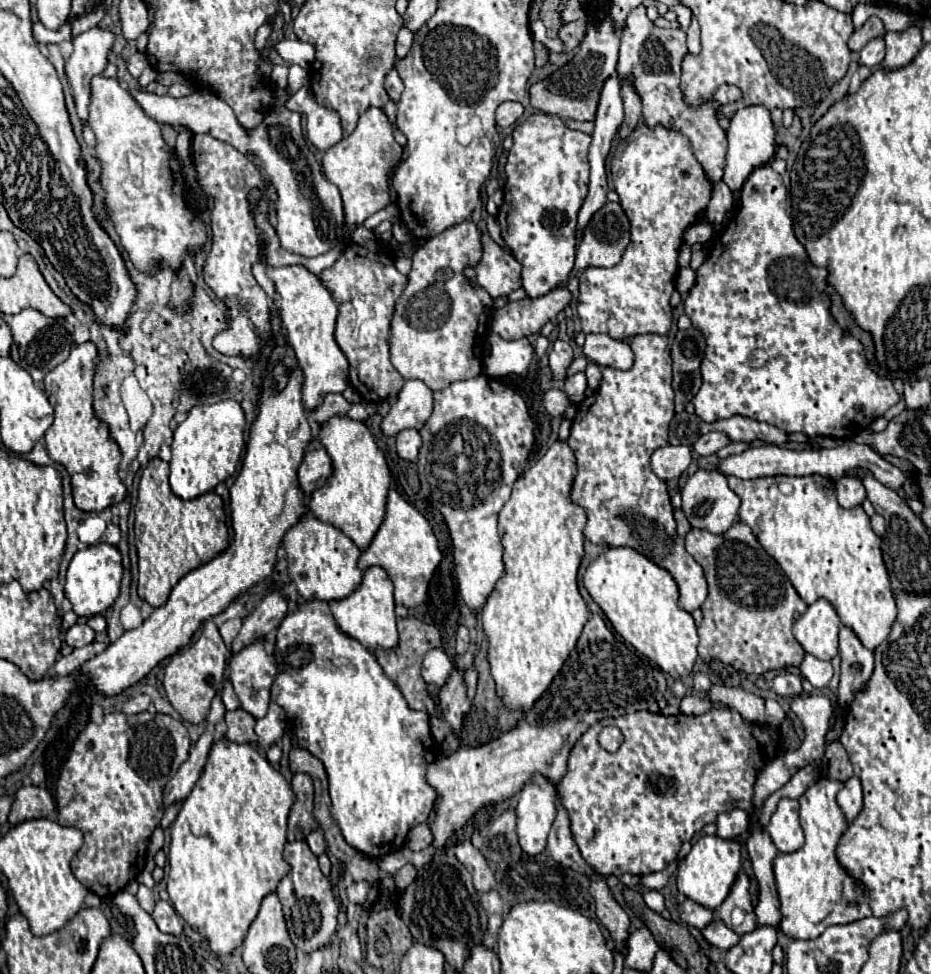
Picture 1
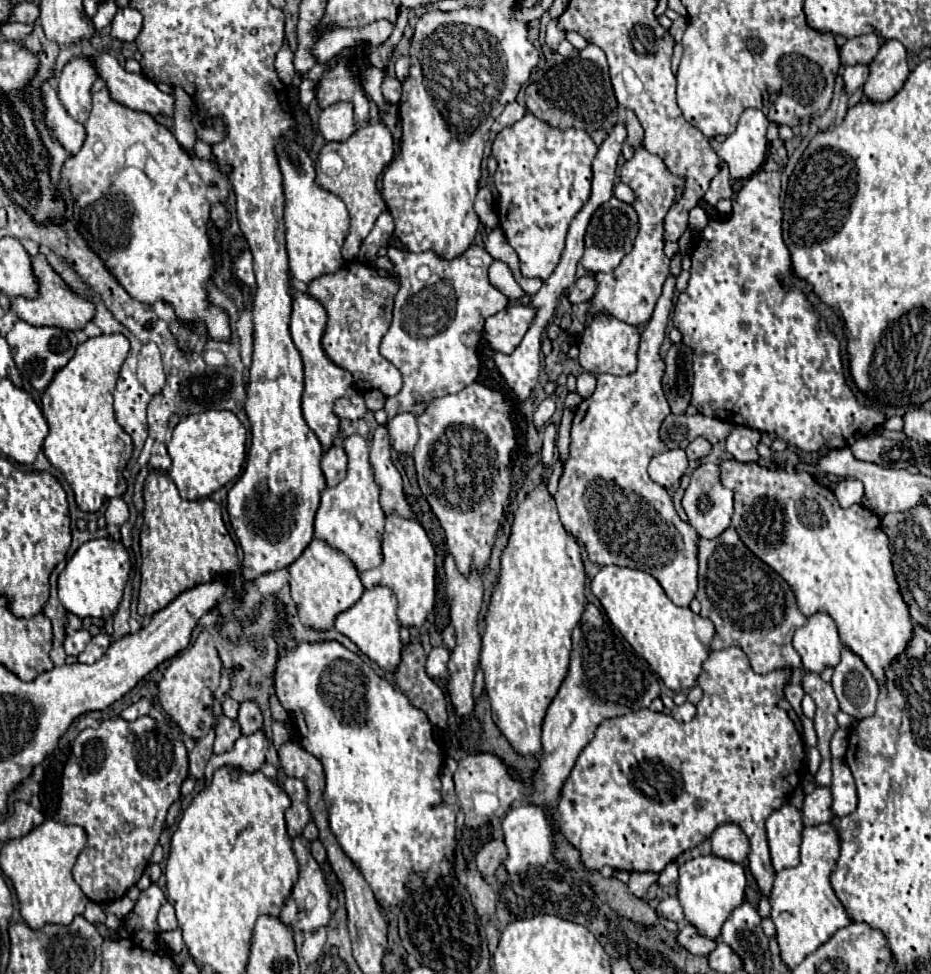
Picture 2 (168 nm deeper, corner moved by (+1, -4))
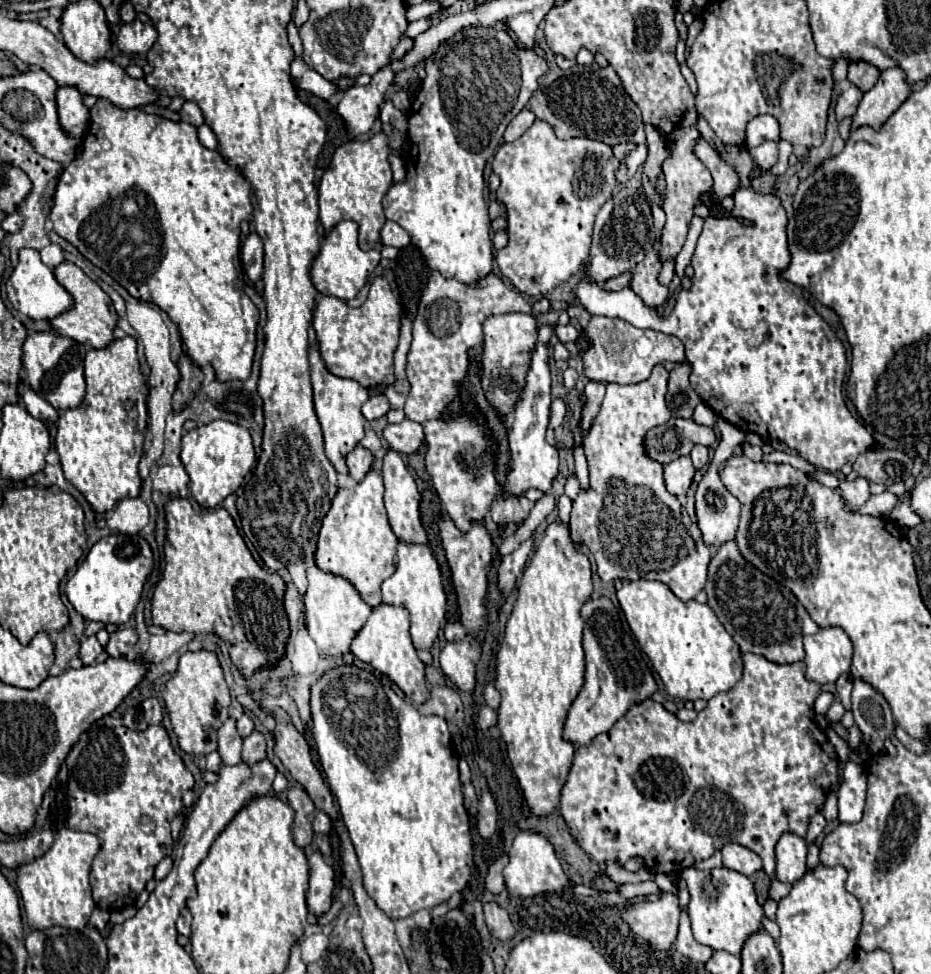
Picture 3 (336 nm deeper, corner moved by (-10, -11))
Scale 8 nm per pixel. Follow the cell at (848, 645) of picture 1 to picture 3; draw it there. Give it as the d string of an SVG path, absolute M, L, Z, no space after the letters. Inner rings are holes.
M856 678L852 690L852 716L860 732L870 740L872 752L884 752L882 744L894 728L892 710L886 698L866 680Z

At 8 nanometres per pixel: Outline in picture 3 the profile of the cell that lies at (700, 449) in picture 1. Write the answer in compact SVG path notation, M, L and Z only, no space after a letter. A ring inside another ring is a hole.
M694 446L692 448L692 452L690 452L690 458L692 458L692 462L694 462L694 466L698 468L698 470L702 470L706 464L708 464L708 448L706 446Z

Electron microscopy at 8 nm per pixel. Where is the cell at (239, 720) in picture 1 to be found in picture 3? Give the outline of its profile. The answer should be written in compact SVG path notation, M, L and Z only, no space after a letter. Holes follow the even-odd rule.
M228 718L218 730L218 752L224 764L238 764L242 760L242 738L236 732L234 718Z

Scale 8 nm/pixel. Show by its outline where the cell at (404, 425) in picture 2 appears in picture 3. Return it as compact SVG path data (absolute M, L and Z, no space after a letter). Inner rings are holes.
M406 418L400 424L388 424L384 428L384 438L392 450L414 454L424 442L424 430L422 424Z

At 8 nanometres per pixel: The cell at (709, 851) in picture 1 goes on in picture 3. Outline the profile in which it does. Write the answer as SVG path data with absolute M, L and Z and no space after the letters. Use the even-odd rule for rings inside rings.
M686 868L682 876L690 892L688 912L692 920L694 938L700 944L706 944L714 950L726 950L730 954L740 954L742 944L748 938L748 934L756 932L762 926L762 918L764 918L764 910L756 902L752 880L728 868L714 868L710 872Z

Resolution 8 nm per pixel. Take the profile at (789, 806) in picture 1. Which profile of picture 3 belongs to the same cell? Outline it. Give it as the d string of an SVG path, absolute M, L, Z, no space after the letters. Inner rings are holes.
M792 832L782 834L776 844L776 878L788 884L800 880L808 870L806 852L808 844L802 836Z

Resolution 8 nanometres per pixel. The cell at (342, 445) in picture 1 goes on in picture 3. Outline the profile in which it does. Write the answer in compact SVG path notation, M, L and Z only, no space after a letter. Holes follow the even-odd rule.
M370 468L362 482L354 482L349 475L338 474L338 487L332 506L322 520L316 564L326 572L350 580L366 604L378 606L382 602L380 584L392 576L396 568L398 544L382 502L382 474L376 468Z

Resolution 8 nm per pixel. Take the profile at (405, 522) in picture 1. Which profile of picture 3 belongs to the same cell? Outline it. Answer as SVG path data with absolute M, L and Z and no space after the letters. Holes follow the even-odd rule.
M398 542L398 568L396 572L382 582L382 602L404 606L410 612L410 636L414 648L428 650L438 636L440 624L446 616L446 594L442 588L440 566L428 544L410 544Z

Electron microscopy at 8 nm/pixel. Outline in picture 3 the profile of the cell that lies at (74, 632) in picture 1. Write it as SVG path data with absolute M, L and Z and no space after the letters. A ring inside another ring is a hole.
M90 636L90 638L82 638L82 644L80 644L80 660L84 664L94 664L96 656L102 652L102 646L100 642L96 640L96 636Z

